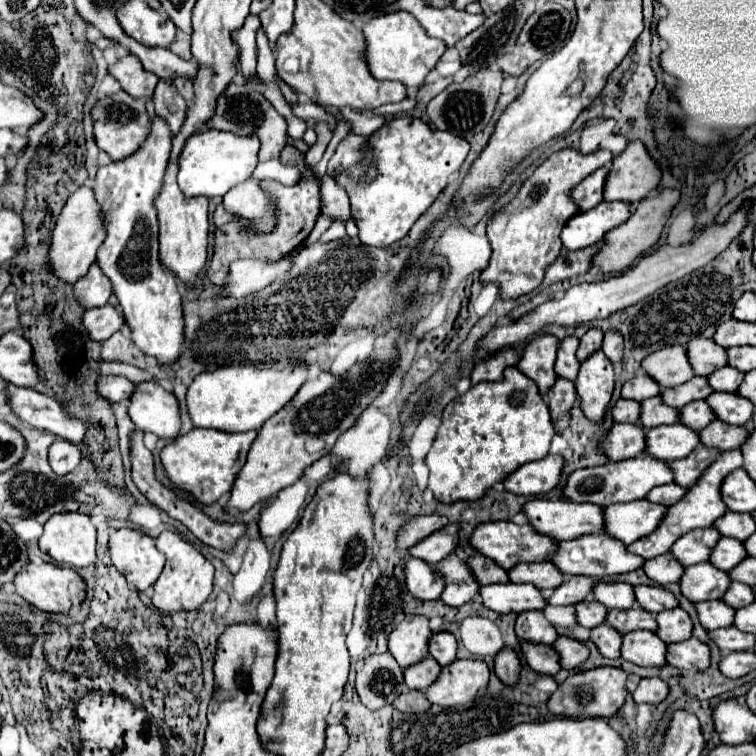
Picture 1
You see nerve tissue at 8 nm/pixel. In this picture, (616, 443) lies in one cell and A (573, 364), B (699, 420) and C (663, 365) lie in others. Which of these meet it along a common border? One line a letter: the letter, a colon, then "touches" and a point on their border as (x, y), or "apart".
A: apart
B: apart
C: apart

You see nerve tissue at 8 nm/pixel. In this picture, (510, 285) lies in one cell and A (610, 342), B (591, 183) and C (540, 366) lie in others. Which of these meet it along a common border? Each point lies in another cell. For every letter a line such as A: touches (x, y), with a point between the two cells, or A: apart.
A: apart
B: touches (580, 182)
C: apart

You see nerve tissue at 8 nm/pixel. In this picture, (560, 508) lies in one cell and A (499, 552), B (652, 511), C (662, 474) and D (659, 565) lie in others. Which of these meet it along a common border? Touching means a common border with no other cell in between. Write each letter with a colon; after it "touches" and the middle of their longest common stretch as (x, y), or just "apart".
A: touches (542, 534)
B: touches (602, 519)
C: touches (582, 503)
D: apart

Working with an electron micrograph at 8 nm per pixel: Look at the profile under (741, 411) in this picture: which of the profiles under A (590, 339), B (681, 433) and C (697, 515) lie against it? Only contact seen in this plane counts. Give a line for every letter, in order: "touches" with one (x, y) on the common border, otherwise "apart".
A: apart
B: apart
C: apart

